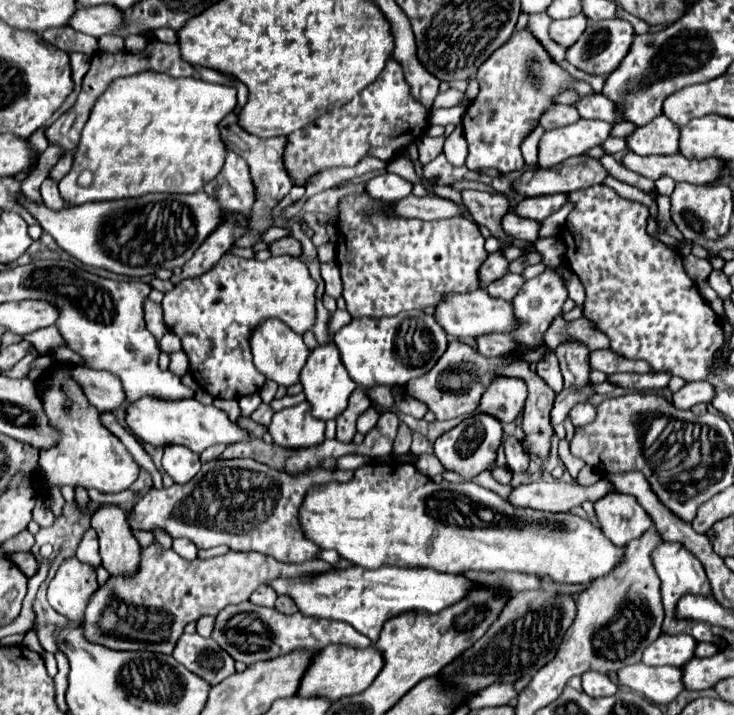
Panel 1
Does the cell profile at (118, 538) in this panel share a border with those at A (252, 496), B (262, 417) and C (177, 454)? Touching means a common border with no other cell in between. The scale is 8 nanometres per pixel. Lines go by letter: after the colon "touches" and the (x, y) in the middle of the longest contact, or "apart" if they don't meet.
A: touches (128, 523)
B: apart
C: apart

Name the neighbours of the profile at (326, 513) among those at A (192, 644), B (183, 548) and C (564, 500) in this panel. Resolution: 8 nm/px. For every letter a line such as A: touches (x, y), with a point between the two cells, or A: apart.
A: apart
B: apart
C: touches (534, 508)

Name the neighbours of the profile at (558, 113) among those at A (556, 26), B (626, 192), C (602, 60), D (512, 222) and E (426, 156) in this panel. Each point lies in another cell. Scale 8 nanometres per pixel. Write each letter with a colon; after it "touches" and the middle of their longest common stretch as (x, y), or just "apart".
A: apart
B: apart
C: apart
D: apart
E: apart

